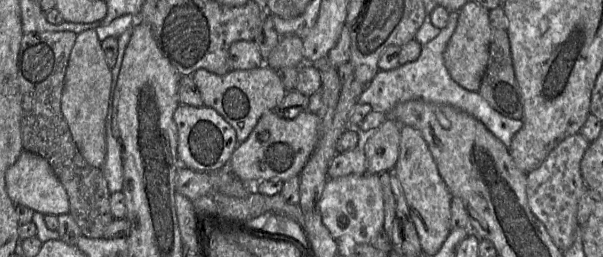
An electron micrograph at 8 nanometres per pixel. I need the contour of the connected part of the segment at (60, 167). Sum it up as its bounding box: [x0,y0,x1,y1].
[18,31,114,238]

